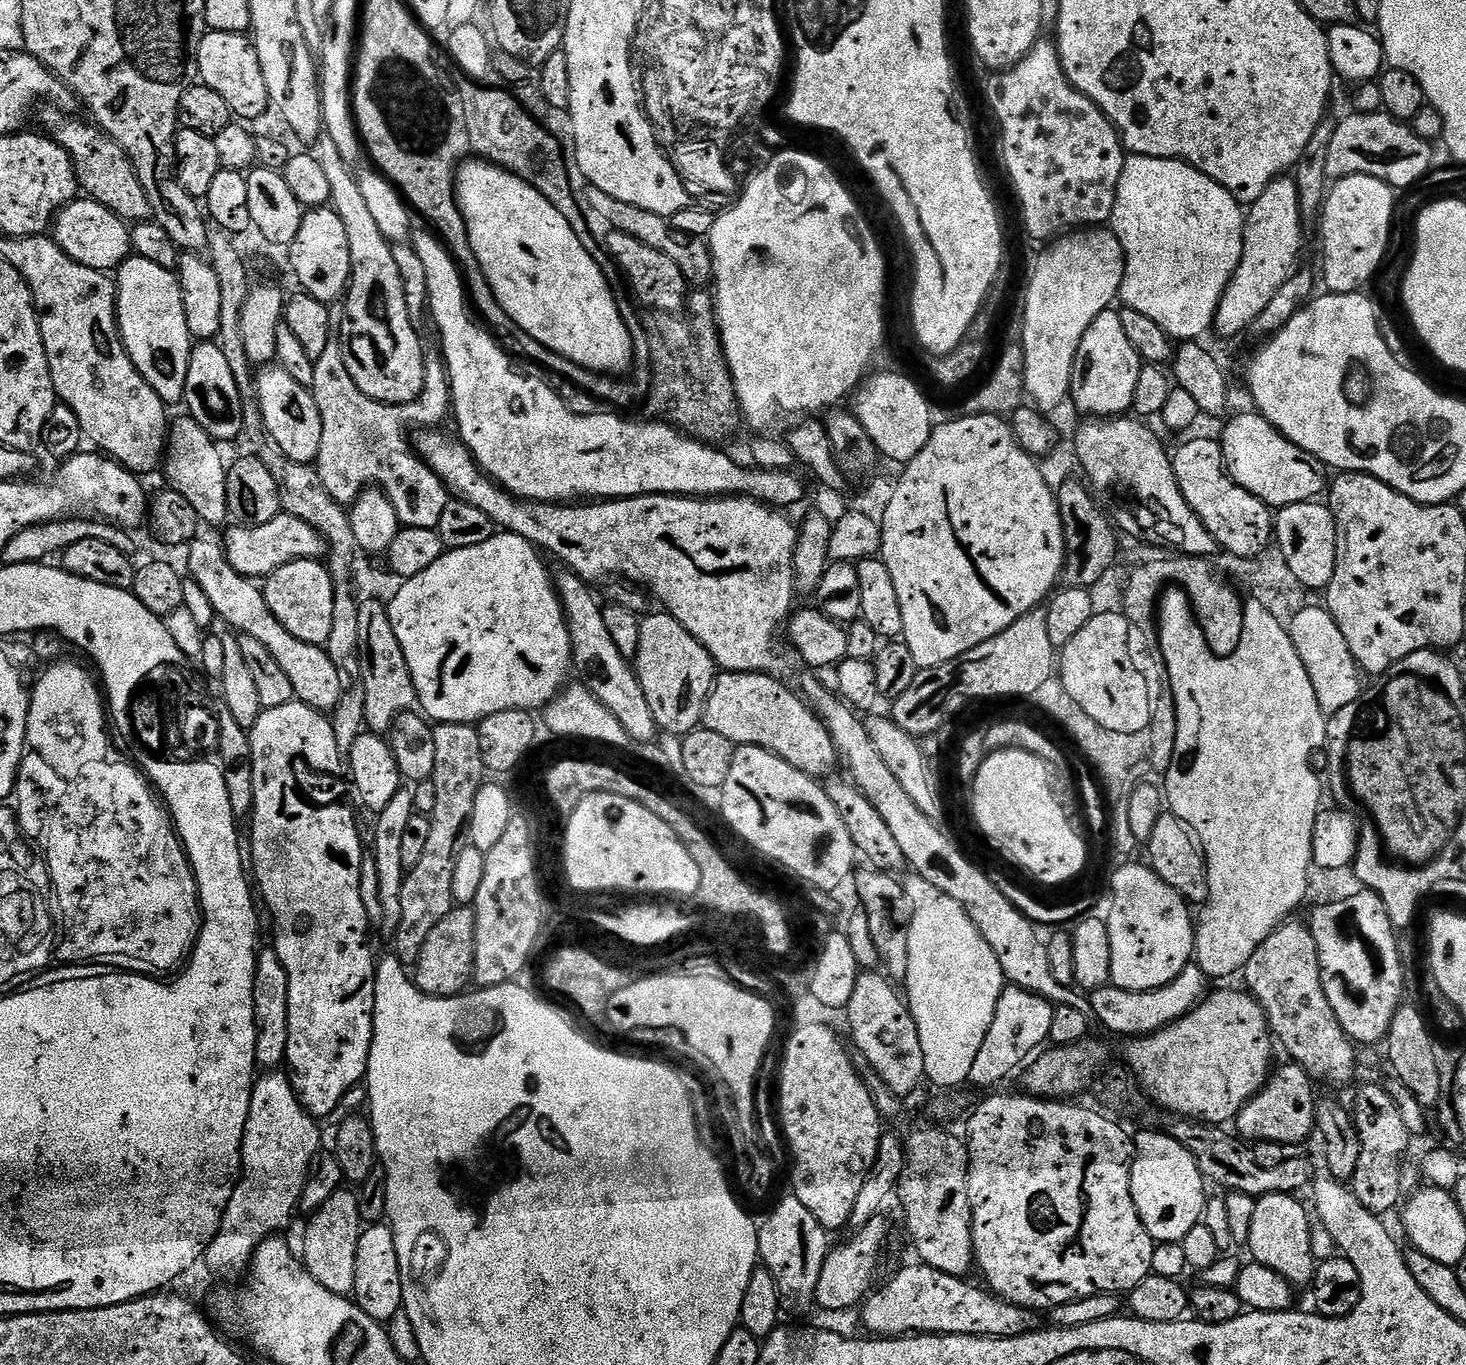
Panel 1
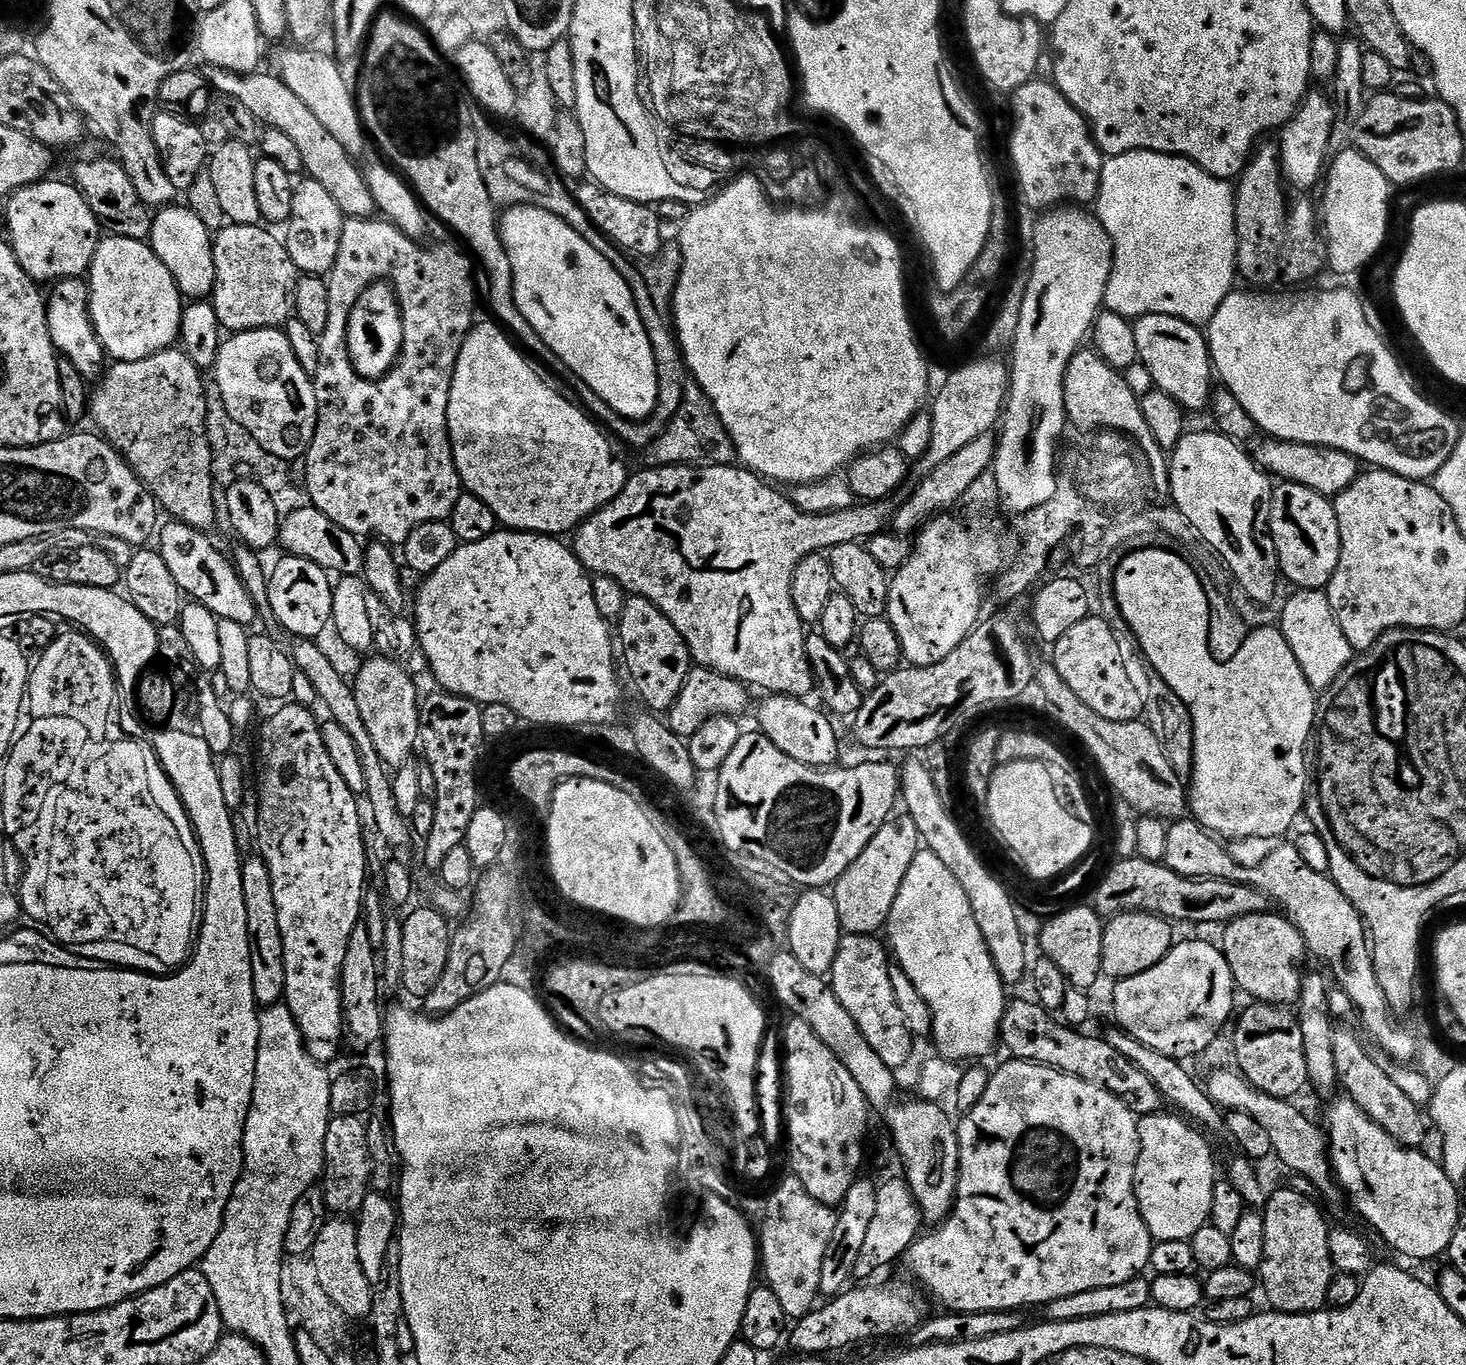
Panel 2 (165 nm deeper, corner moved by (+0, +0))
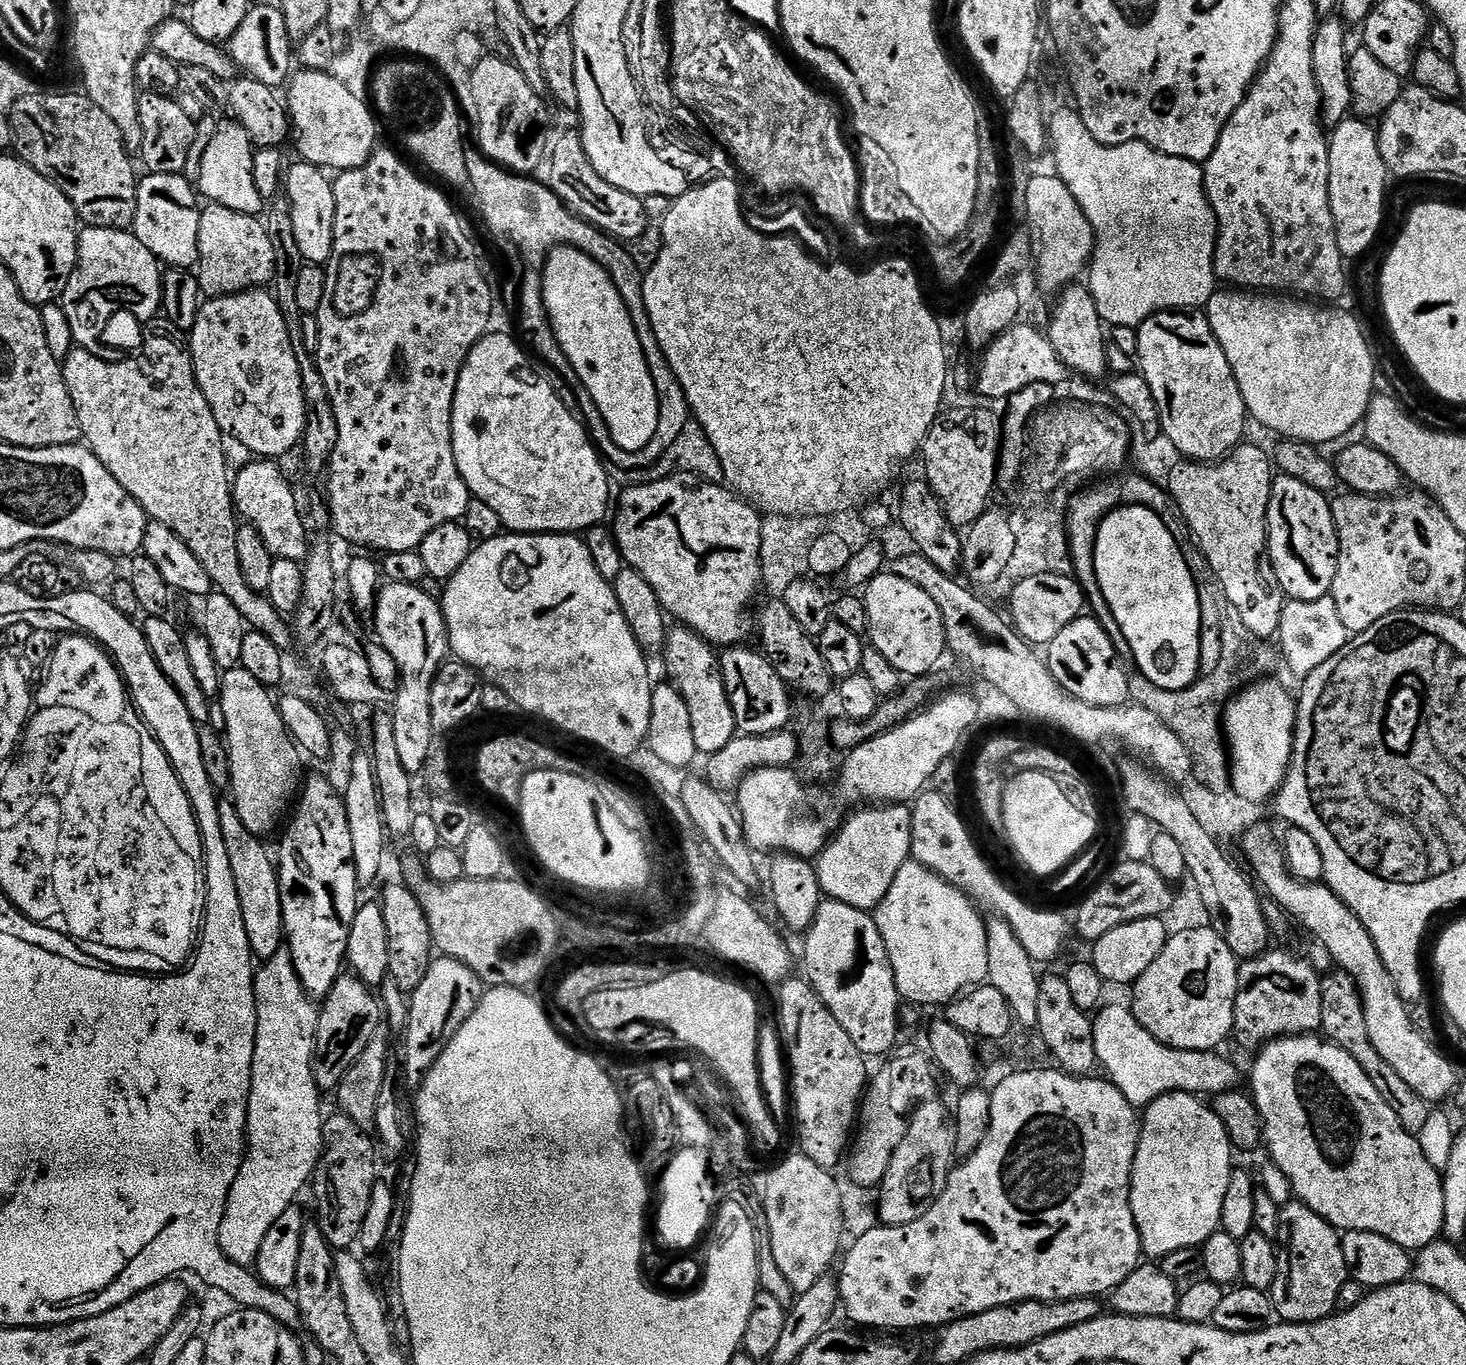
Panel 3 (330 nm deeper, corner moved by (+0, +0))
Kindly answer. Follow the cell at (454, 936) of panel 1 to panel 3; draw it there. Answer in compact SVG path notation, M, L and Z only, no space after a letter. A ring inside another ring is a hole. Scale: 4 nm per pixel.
M403 882L388 884L384 893L378 897L382 916L386 918L386 934L390 938L390 966L388 975L398 984L405 994L411 994L426 978L434 959L434 945L430 934L430 922L426 922L426 910L418 902L416 893L408 889Z

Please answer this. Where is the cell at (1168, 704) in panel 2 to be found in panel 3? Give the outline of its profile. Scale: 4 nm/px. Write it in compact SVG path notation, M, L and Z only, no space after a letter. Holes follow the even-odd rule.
M1229 600L1221 601L1221 661L1212 674L1200 676L1186 690L1164 690L1144 675L1134 672L1128 678L1129 699L1150 714L1155 714L1181 739L1191 754L1192 778L1218 797L1224 797L1231 790L1231 765L1223 735L1222 705L1243 687L1260 679L1275 676L1287 689L1293 689L1297 676L1290 672L1283 652L1273 643L1264 641L1247 629L1239 611Z

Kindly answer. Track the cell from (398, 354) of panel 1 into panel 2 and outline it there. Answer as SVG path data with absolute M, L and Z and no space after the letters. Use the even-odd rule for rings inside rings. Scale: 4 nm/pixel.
M391 283L372 284L354 302L348 319L346 342L350 362L354 370L364 380L378 381L396 364L402 350L402 330L404 319L400 313L400 304L396 300L396 290Z

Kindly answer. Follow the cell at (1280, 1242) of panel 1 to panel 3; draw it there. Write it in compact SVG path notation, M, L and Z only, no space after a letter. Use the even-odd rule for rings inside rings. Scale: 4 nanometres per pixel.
M1291 1202L1280 1208L1280 1225L1274 1243L1278 1249L1278 1278L1271 1290L1272 1311L1286 1324L1313 1324L1336 1312L1338 1290L1350 1279L1346 1254L1342 1254L1342 1236L1329 1220L1323 1220L1310 1206Z

